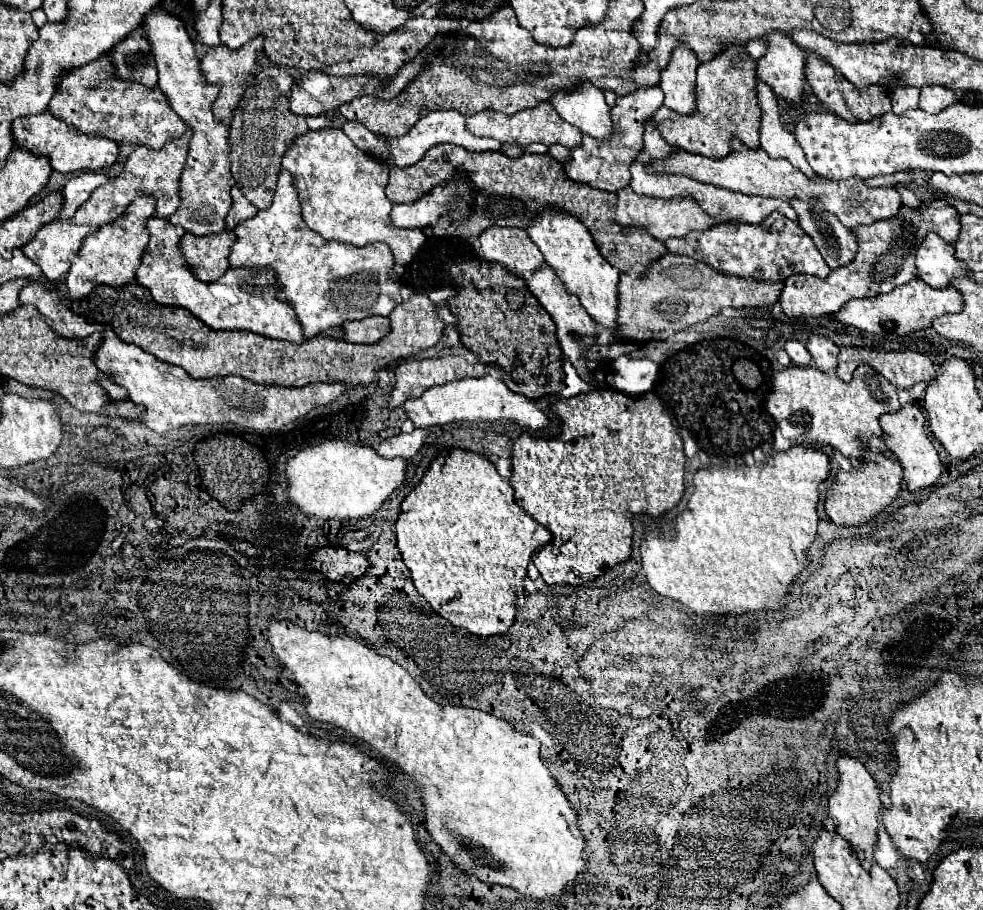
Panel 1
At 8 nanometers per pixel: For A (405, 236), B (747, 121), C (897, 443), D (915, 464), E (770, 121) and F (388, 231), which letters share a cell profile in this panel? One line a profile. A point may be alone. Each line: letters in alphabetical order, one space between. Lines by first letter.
A F
B
C D
E

